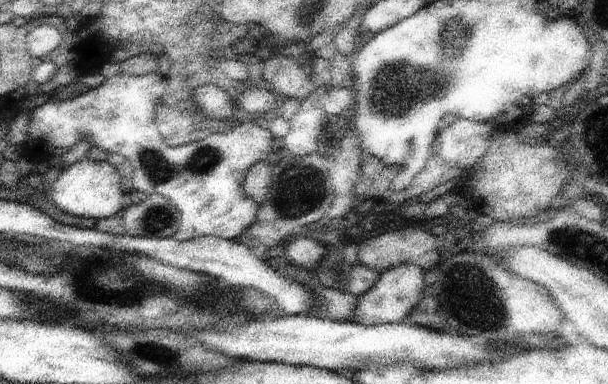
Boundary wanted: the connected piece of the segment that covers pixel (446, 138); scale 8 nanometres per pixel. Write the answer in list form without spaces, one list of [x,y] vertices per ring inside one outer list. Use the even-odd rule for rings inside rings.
[[[459,117],[447,127],[443,127],[437,136],[440,157],[450,167],[470,170],[486,155],[491,141],[494,141],[493,133],[494,128],[487,122]]]

